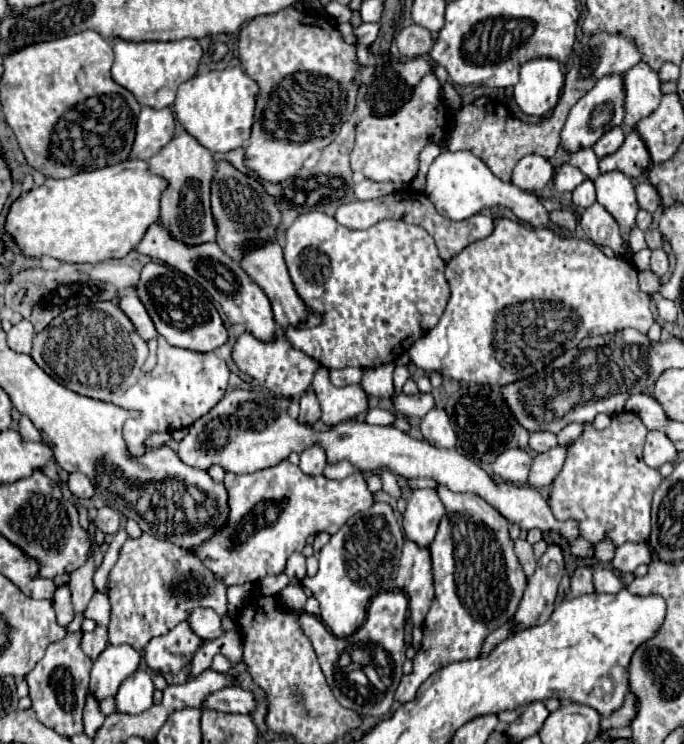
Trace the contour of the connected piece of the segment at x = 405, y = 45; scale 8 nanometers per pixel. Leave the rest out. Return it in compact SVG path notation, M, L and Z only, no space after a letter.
M410 24L410 26L402 28L400 34L396 36L396 46L398 46L400 54L406 58L428 56L432 44L434 44L432 34L418 24Z

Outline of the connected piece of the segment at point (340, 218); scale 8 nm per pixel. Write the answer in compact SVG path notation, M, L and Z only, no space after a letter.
M402 190L402 192L388 194L388 196L382 196L382 198L376 198L376 200L368 200L368 202L354 200L354 202L342 204L334 214L334 220L338 224L350 228L350 230L366 230L366 228L370 228L372 224L376 224L384 218L394 218L394 220L402 220L406 224L422 226L434 238L434 242L438 246L438 252L440 252L440 258L444 262L448 262L450 258L460 254L468 244L472 244L476 240L482 240L484 236L490 236L492 234L492 224L494 224L494 220L490 216L484 216L484 214L476 214L468 220L454 222L454 220L438 214L434 204L428 200L426 194L414 192L414 190Z

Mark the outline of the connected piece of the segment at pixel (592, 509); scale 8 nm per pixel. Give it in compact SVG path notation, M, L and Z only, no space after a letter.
M620 412L612 416L612 424L606 430L596 430L592 424L586 424L584 434L568 446L568 456L562 470L552 482L550 490L550 508L558 520L576 520L580 534L588 542L598 542L602 538L612 538L616 546L624 542L646 542L650 536L650 504L652 494L660 486L660 472L646 466L642 458L642 446L648 430L634 412Z

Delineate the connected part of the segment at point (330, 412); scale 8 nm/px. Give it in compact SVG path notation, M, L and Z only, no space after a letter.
M326 368L316 370L310 390L316 392L316 398L322 410L322 422L326 426L334 426L342 420L356 418L358 414L368 410L366 392L358 384L336 388L328 378Z

